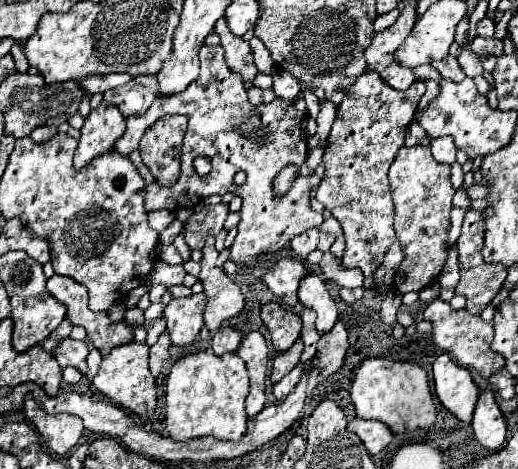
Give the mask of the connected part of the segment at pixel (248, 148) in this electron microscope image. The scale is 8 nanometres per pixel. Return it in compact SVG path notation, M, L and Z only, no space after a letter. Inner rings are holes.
M201 47L201 75L195 83L191 83L183 93L175 93L169 97L157 97L147 113L139 117L127 117L127 129L123 137L115 143L115 149L127 155L135 167L139 169L141 177L145 179L145 209L159 211L159 209L181 209L193 207L201 199L209 195L225 195L233 193L243 199L243 223L239 223L237 239L231 247L231 261L241 267L255 267L263 255L277 253L291 243L293 237L305 233L311 227L319 227L323 223L323 215L311 209L311 183L309 175L313 171L305 165L307 159L307 111L301 113L295 105L287 99L275 97L271 103L265 105L251 105L247 99L247 89L243 79L225 63L223 47ZM165 115L189 115L189 129L183 141L183 155L181 155L181 177L179 181L165 189L161 187L151 171L143 165L139 157L139 139L143 137L145 129L153 125L157 119ZM197 155L207 155L213 163L213 171L207 177L199 177L193 171L193 159ZM289 163L295 163L305 173L299 173L295 185L289 193L281 199L273 197L273 177ZM237 171L245 171L247 181L245 185L233 185L233 177Z

